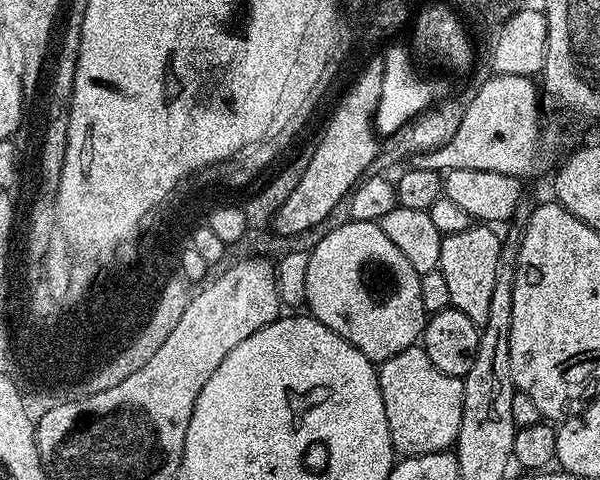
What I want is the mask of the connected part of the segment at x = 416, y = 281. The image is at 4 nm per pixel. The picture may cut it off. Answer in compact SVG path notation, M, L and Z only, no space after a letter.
M346 220L343 226L328 231L315 244L314 250L309 251L309 256L305 301L305 305L310 306L309 313L320 320L320 324L332 328L332 332L360 348L360 352L364 352L364 356L368 356L371 362L387 362L421 339L428 317L424 300L420 300L422 275L416 272L416 268L412 268L412 264L408 264L408 260L401 255L400 248L396 248L396 244L384 236L377 221Z

